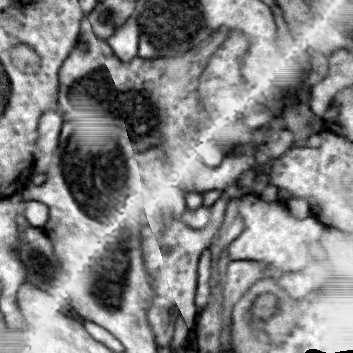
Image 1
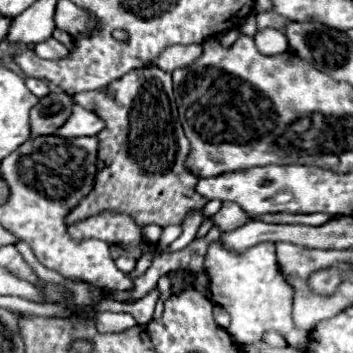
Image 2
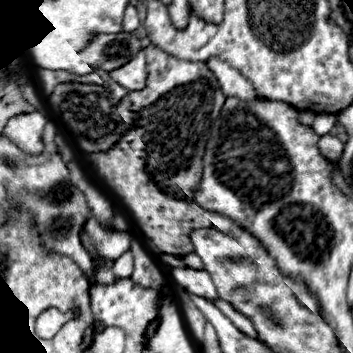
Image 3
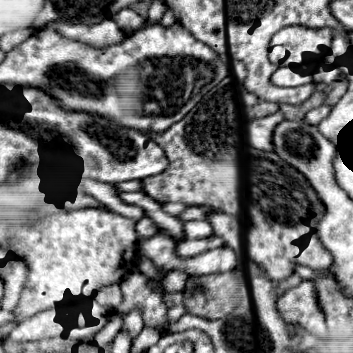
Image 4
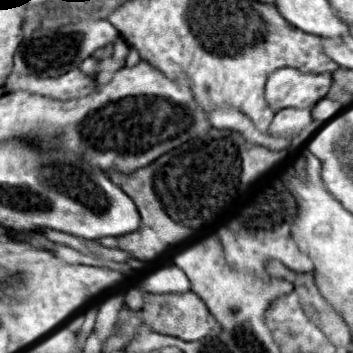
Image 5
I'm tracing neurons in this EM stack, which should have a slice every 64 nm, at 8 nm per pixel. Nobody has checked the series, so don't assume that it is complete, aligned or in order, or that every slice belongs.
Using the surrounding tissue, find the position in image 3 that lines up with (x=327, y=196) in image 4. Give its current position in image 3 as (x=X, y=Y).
(x=71, y=83)

